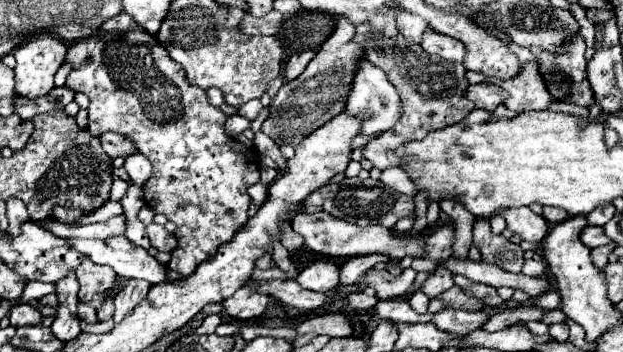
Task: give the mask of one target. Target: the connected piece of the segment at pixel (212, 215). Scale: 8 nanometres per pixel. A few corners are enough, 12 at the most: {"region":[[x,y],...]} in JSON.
{"region":[[147,31],[69,43],[91,135],[151,161],[193,275],[249,221],[259,161]]}

